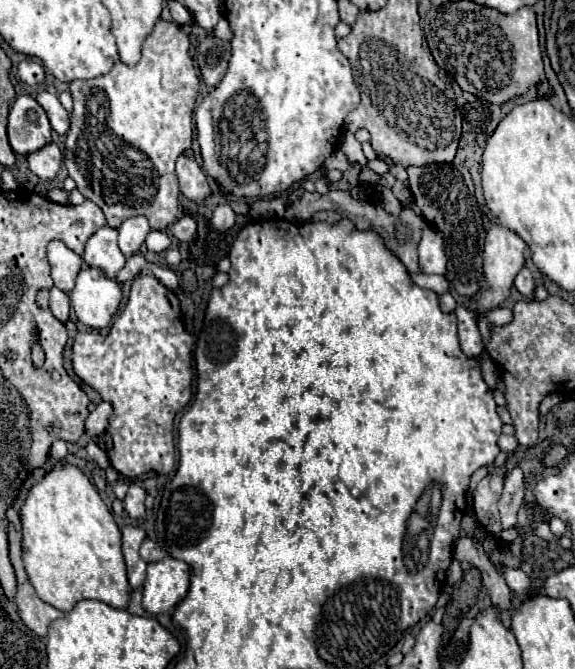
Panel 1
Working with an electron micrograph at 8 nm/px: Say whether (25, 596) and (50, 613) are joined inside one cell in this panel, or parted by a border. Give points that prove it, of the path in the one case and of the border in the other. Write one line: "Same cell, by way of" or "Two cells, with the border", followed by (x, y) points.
Same cell, by way of (39, 604)

